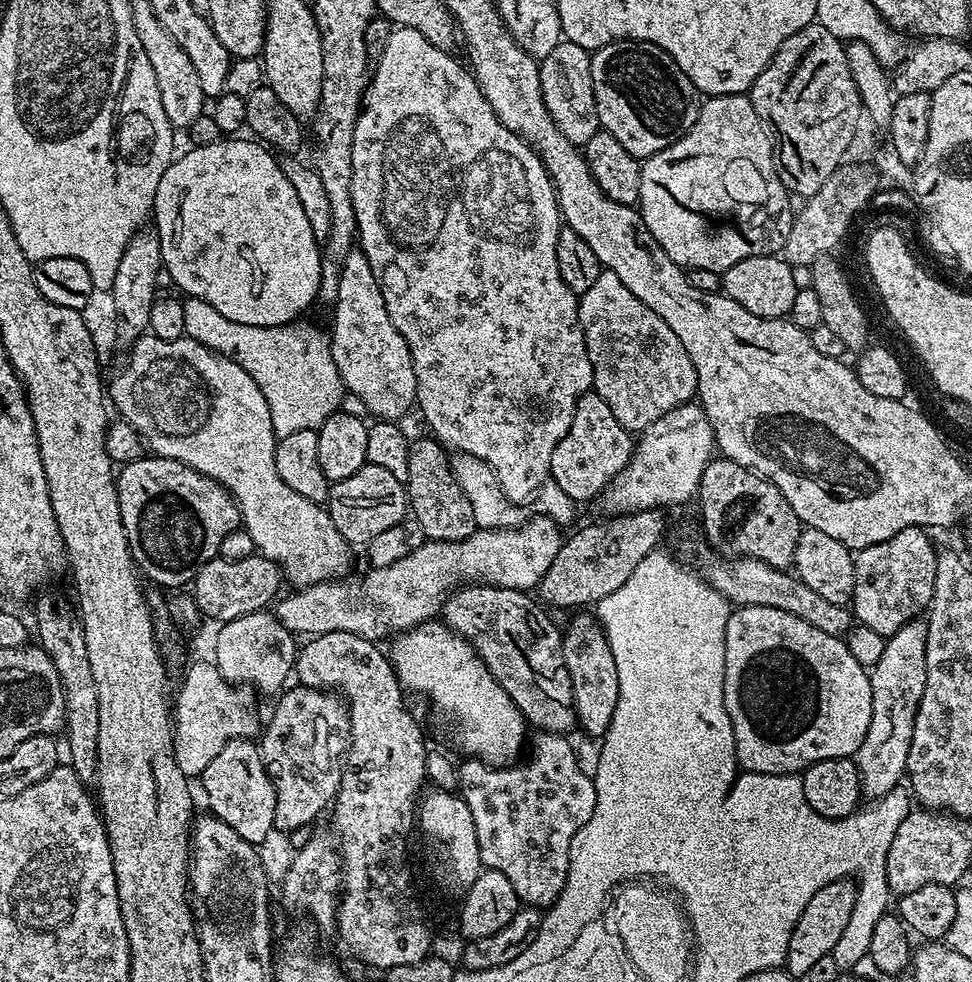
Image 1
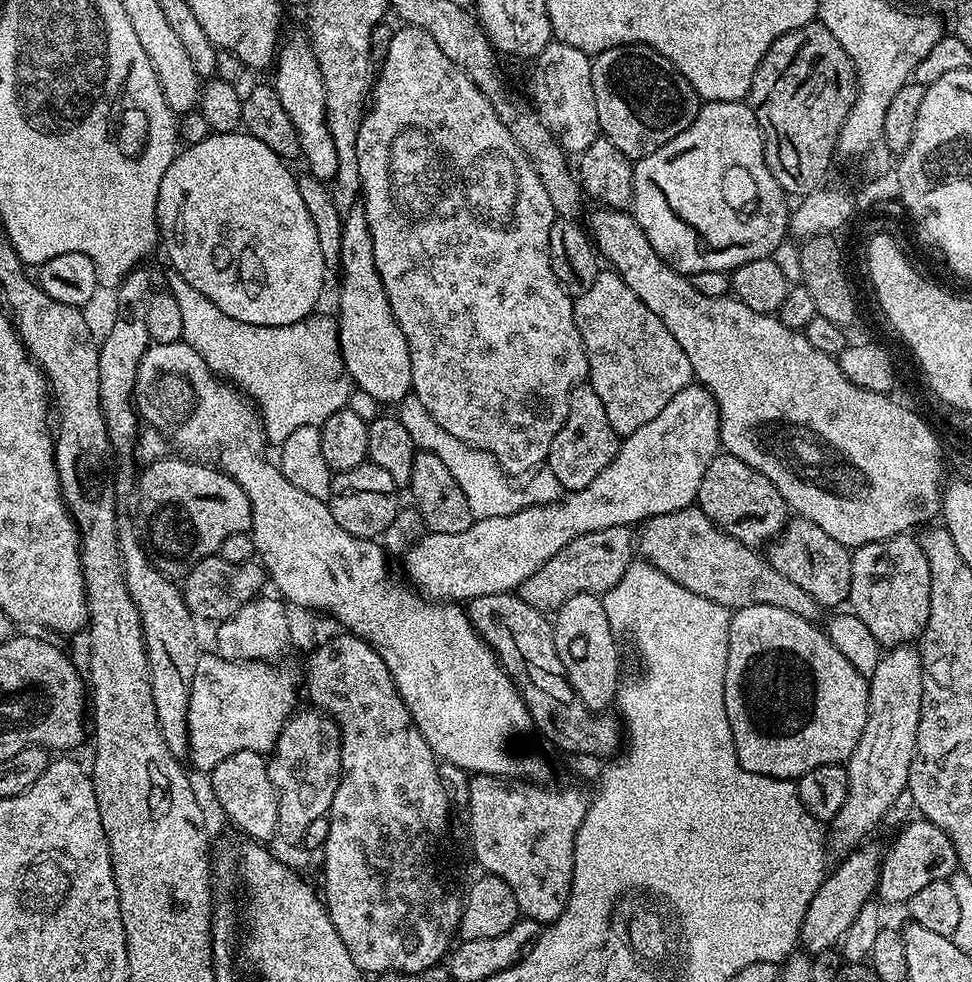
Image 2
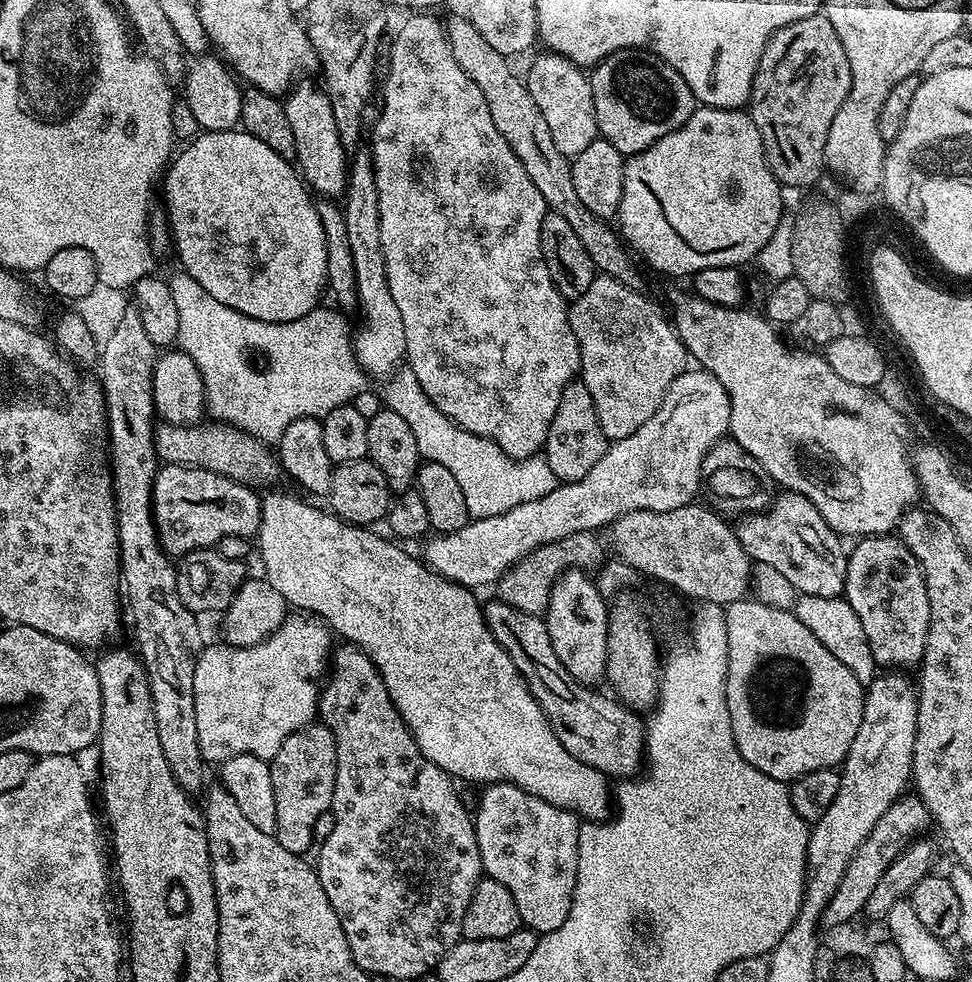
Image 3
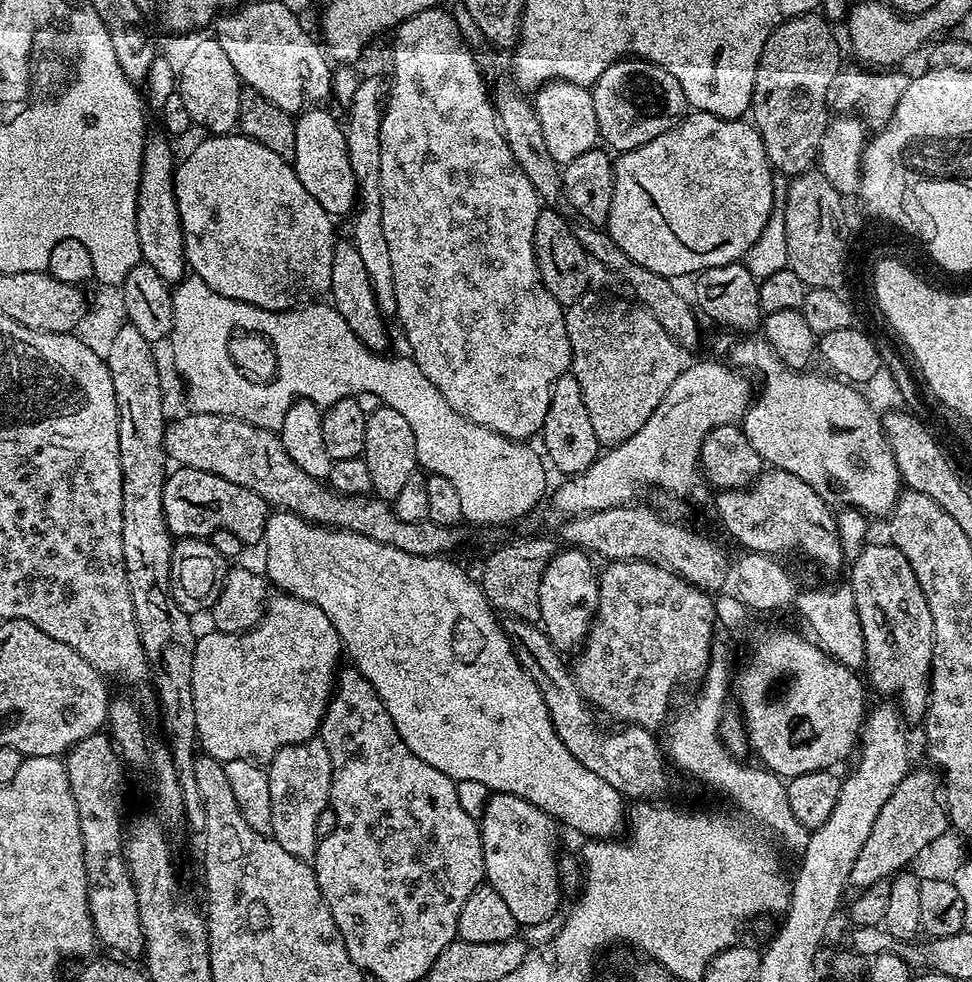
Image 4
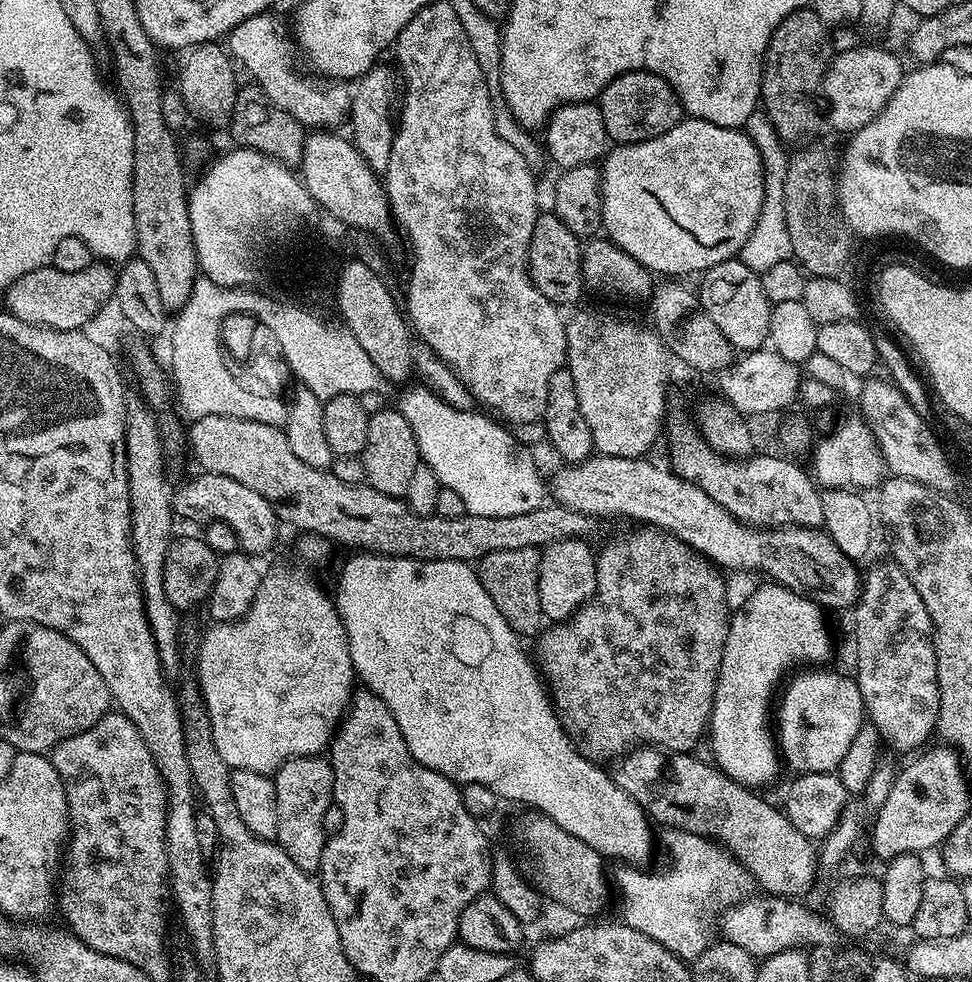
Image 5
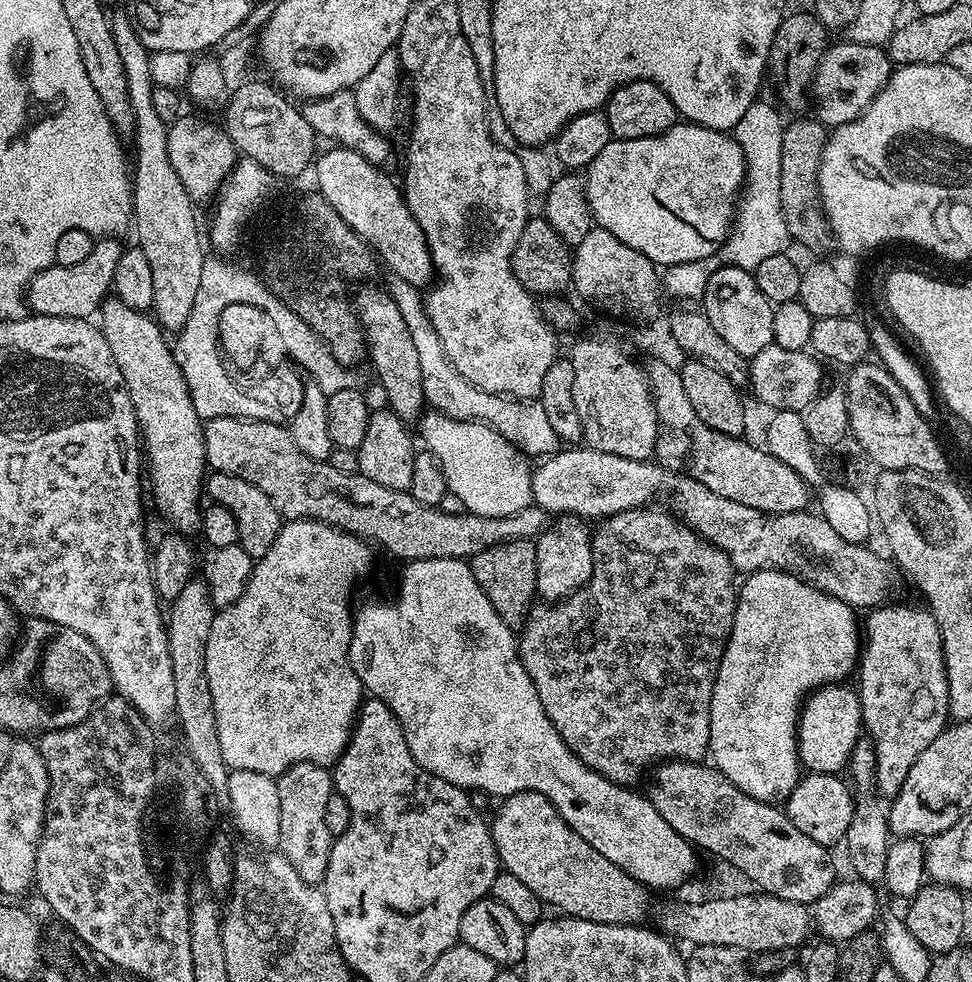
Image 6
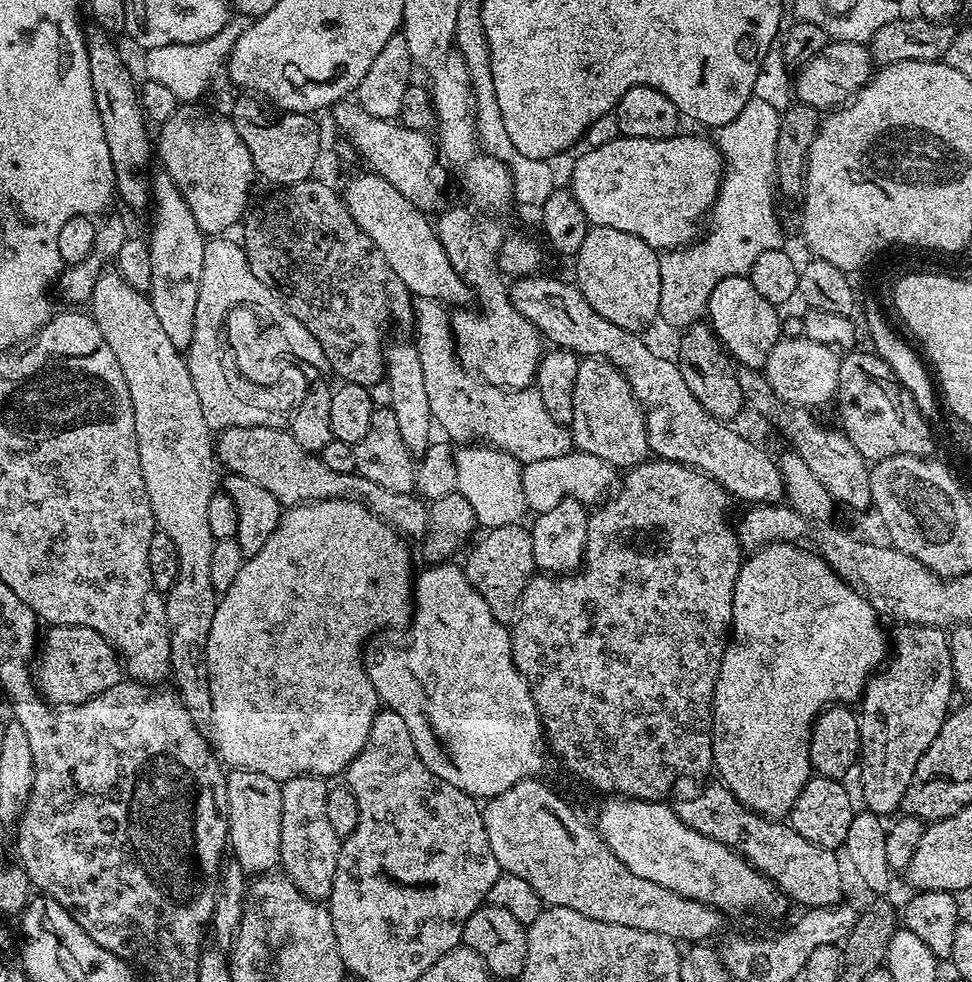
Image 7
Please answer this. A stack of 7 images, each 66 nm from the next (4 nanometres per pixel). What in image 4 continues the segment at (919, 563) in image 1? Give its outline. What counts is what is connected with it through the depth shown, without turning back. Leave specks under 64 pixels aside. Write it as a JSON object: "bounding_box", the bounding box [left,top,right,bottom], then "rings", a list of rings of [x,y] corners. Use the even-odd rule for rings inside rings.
{"bounding_box":[850,542,934,721],"rings":[[[891,542],[864,545],[861,553],[851,561],[852,579],[850,585],[854,594],[854,606],[857,607],[858,621],[862,626],[865,643],[863,667],[868,670],[867,683],[876,692],[884,696],[893,696],[895,707],[905,721],[923,721],[928,709],[928,677],[932,675],[932,639],[934,638],[934,618],[930,618],[930,606],[926,606],[926,594],[910,570],[910,562]]]}

